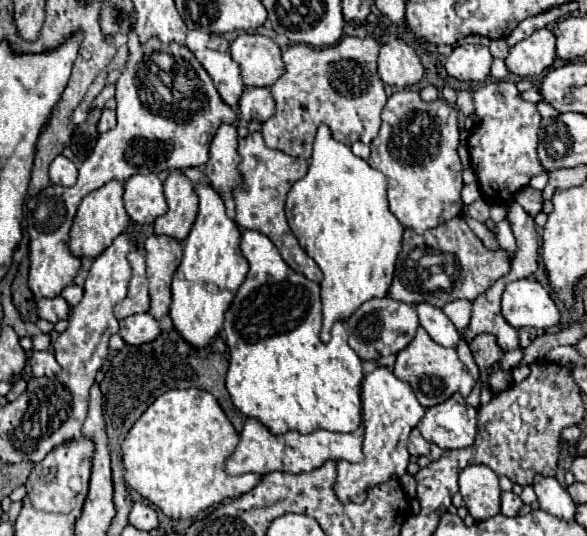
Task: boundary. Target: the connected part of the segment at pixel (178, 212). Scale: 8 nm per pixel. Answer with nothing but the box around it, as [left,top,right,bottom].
[154,171,196,241]

